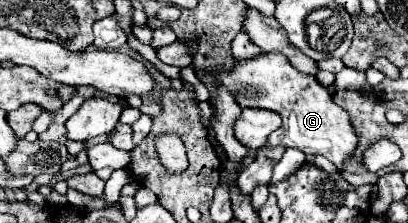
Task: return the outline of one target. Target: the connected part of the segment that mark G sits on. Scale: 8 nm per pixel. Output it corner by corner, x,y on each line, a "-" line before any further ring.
261,54
261,58
237,62
233,72
223,72
219,78
221,82
229,84
229,90
237,90
237,102
243,108
269,108
281,114
283,126
267,138
265,148
293,146
305,154
323,154
339,170
351,162
359,146
359,134
355,132
349,114
333,102
331,92
321,86
315,76
299,72
281,54

